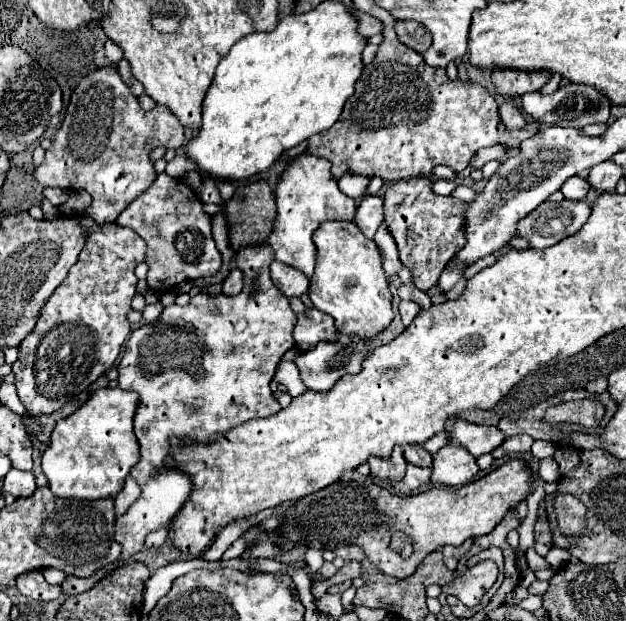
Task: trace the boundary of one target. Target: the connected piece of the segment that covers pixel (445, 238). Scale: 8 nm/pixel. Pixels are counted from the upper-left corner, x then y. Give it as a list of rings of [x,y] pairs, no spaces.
[[[428,178],[400,180],[390,186],[384,196],[384,222],[398,244],[402,264],[412,272],[412,280],[422,292],[428,292],[432,286],[436,286],[446,264],[466,244],[462,216],[466,204],[452,196],[436,196],[432,194],[430,186],[432,182]]]

